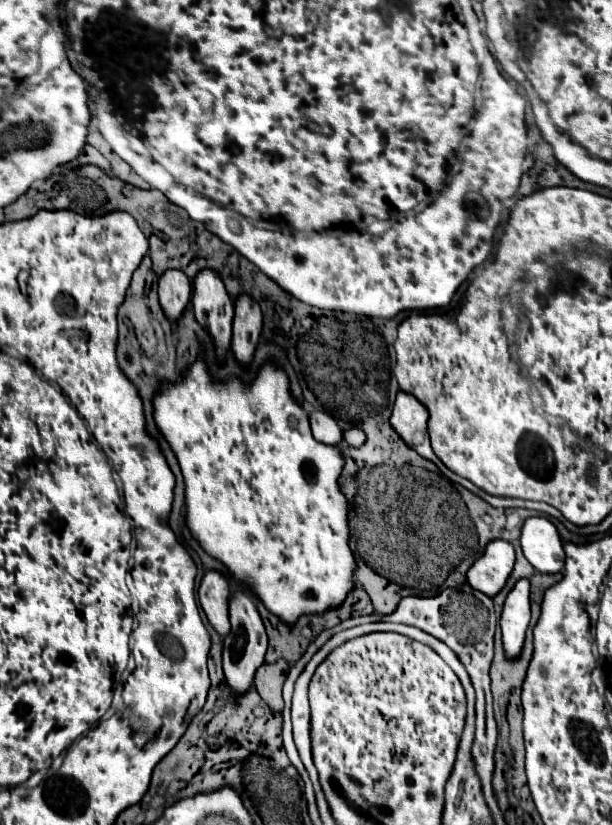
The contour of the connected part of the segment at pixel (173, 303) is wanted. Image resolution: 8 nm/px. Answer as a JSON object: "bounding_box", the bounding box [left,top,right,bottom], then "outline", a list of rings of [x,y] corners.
{"bounding_box":[159,269,191,323],"outline":[[[169,269],[159,279],[159,305],[171,323],[183,315],[191,299],[191,283],[183,277],[183,271]]]}

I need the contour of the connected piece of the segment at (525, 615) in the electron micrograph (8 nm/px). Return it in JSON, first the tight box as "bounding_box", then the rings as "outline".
{"bounding_box":[499,579,531,661],"outline":[[[529,579],[519,581],[513,591],[507,595],[503,613],[499,619],[501,633],[503,633],[503,649],[505,657],[515,661],[523,651],[525,631],[529,627],[531,611],[529,611]]]}

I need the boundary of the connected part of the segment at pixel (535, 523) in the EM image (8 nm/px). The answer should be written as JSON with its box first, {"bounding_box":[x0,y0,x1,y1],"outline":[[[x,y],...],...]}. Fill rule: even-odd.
{"bounding_box":[521,517,565,573],"outline":[[[531,517],[525,521],[521,549],[539,573],[559,573],[565,565],[563,541],[555,525],[545,517]]]}

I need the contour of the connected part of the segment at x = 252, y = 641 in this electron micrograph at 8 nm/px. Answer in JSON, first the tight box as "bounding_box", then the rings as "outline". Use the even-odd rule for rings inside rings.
{"bounding_box":[223,589,267,695],"outline":[[[241,589],[235,591],[229,599],[229,621],[231,621],[231,633],[225,637],[223,669],[225,669],[225,677],[233,693],[243,695],[251,687],[255,671],[263,665],[265,651],[267,651],[267,633],[265,633],[261,615],[255,607],[255,601]]]}

